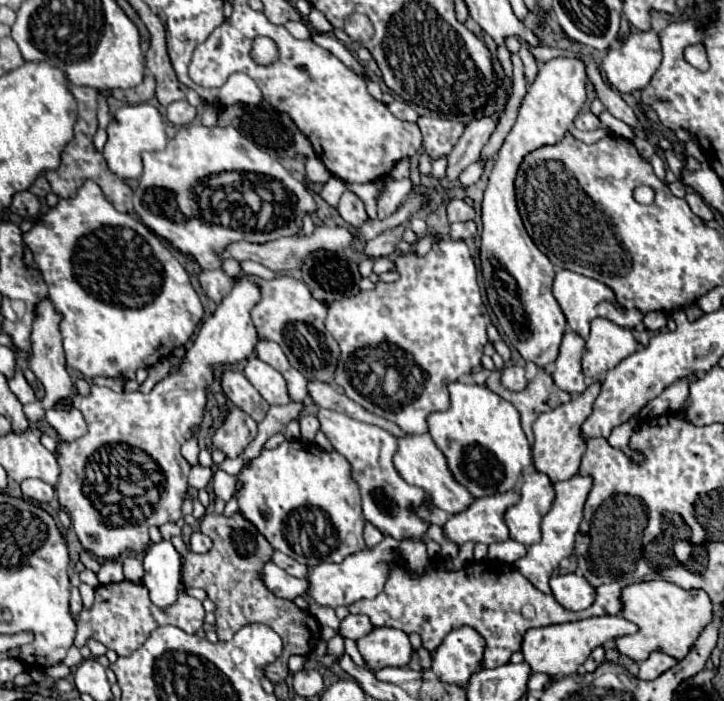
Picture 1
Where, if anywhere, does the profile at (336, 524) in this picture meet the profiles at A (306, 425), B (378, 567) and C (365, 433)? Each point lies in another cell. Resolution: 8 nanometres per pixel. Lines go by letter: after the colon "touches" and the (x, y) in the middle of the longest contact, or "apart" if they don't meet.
A: touches (306, 440)
B: touches (338, 562)
C: touches (352, 479)

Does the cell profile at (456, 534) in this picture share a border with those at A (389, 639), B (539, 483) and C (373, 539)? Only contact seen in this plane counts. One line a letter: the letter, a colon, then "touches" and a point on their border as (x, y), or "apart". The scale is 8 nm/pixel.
A: apart
B: touches (507, 509)
C: apart

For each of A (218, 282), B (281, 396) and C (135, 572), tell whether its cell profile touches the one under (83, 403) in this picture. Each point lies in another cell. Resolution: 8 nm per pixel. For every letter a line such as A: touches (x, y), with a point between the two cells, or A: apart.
A: touches (229, 291)
B: touches (247, 357)
C: touches (130, 553)

